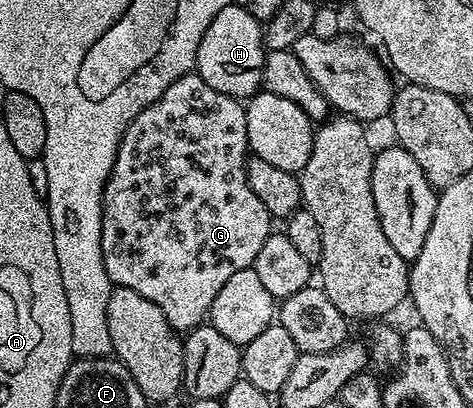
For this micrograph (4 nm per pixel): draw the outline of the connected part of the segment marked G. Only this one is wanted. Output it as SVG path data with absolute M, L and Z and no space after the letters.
M190 73L179 77L171 85L167 85L167 93L159 97L147 109L131 121L127 133L123 133L123 141L117 150L115 165L109 175L105 186L105 204L103 205L103 221L101 222L101 244L103 245L103 265L107 269L107 277L113 282L114 287L126 287L135 289L135 293L143 293L147 301L155 301L159 309L163 309L163 317L173 326L178 333L188 333L206 322L211 301L219 294L219 289L227 285L227 280L239 269L247 269L253 266L259 249L263 249L263 241L271 233L271 216L267 209L263 209L263 201L251 193L251 185L247 181L247 169L245 160L250 158L249 142L247 141L247 117L245 116L246 104L239 99L233 99L227 93L219 93L219 89L211 89L207 81L203 81L200 75Z

